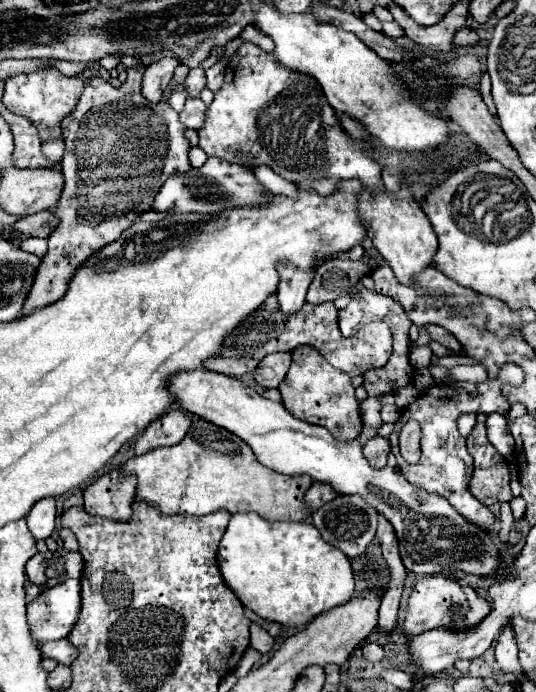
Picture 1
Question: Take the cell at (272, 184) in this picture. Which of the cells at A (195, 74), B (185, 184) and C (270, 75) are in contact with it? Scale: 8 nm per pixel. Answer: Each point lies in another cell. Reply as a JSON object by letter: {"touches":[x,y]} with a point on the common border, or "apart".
{"A":"apart","B":{"touches":[259,180]},"C":{"touches":[274,171]}}

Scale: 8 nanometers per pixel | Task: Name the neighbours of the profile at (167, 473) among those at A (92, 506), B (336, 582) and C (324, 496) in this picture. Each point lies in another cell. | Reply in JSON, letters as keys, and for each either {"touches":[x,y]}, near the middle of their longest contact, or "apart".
{"A":{"touches":[129,477]},"B":{"touches":[266,519]},"C":{"touches":[302,499]}}

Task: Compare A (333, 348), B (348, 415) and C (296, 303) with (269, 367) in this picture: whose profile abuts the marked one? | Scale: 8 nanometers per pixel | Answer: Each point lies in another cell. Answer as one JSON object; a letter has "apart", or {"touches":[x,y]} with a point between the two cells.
{"A":{"touches":[268,355]},"B":{"touches":[287,370]},"C":"apart"}

